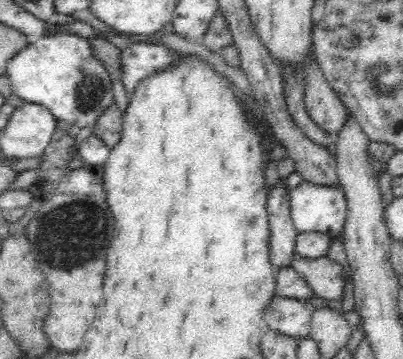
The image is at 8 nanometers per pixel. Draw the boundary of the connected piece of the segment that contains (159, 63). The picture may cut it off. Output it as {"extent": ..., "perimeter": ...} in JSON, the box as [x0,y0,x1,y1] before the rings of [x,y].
{"extent":[120,42,176,94],"perimeter":[[[133,42],[121,50],[120,80],[130,94],[132,89],[150,73],[163,69],[176,58],[176,52],[165,44],[147,44]]]}

